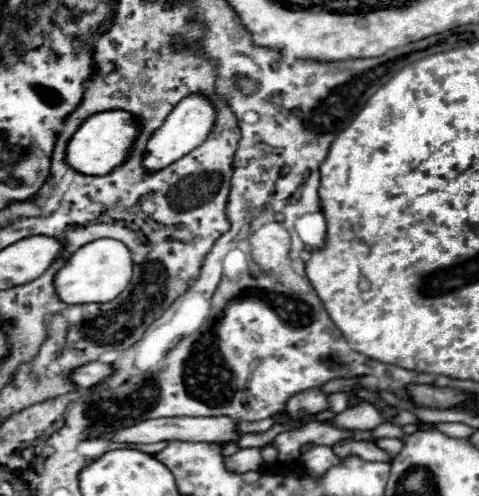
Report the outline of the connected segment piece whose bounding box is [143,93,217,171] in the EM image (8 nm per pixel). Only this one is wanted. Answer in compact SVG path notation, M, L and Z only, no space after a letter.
M191 93L191 95L187 95L171 111L171 115L165 119L165 123L161 125L161 129L149 139L149 143L147 143L147 155L145 155L143 165L149 171L159 171L159 169L167 167L169 163L177 161L179 157L187 155L191 149L199 147L207 139L207 133L211 133L211 125L215 125L215 117L217 117L217 109L215 109L213 101L207 95L203 95L203 93Z

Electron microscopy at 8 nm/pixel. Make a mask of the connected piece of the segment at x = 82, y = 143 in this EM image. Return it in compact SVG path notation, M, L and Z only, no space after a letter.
M103 111L91 115L71 137L67 145L67 163L85 175L107 175L111 169L123 165L127 161L127 153L131 153L131 145L135 145L135 137L139 137L139 123L131 113L123 111Z

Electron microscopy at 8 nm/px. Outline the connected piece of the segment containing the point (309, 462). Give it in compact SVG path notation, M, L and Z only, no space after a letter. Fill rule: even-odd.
M327 445L311 447L307 453L301 455L301 465L315 477L323 475L331 465L341 465L341 463L343 461Z

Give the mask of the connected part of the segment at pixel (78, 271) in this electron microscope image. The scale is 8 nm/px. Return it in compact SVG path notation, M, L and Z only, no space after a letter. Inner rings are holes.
M97 239L77 249L55 275L59 299L65 303L109 303L129 285L133 273L131 251L115 239Z

